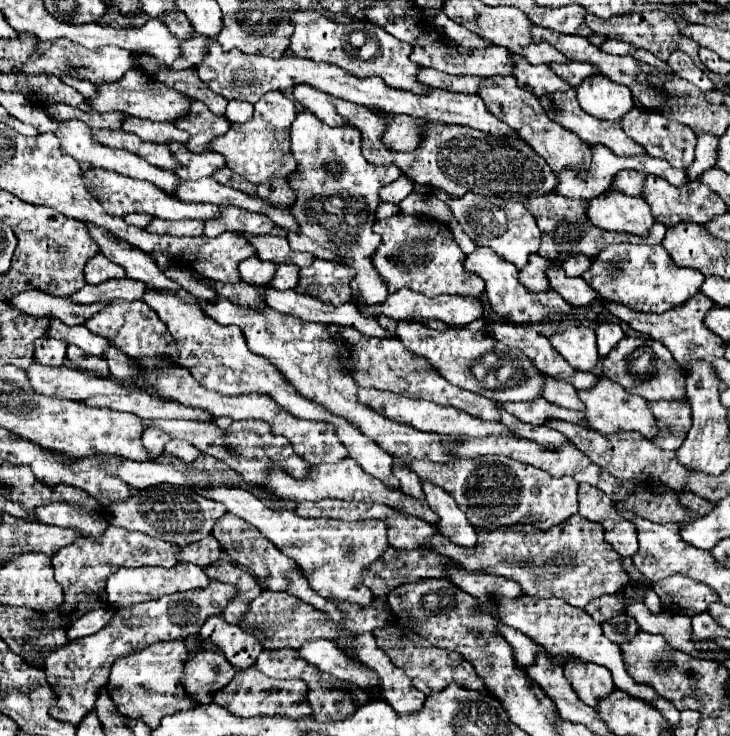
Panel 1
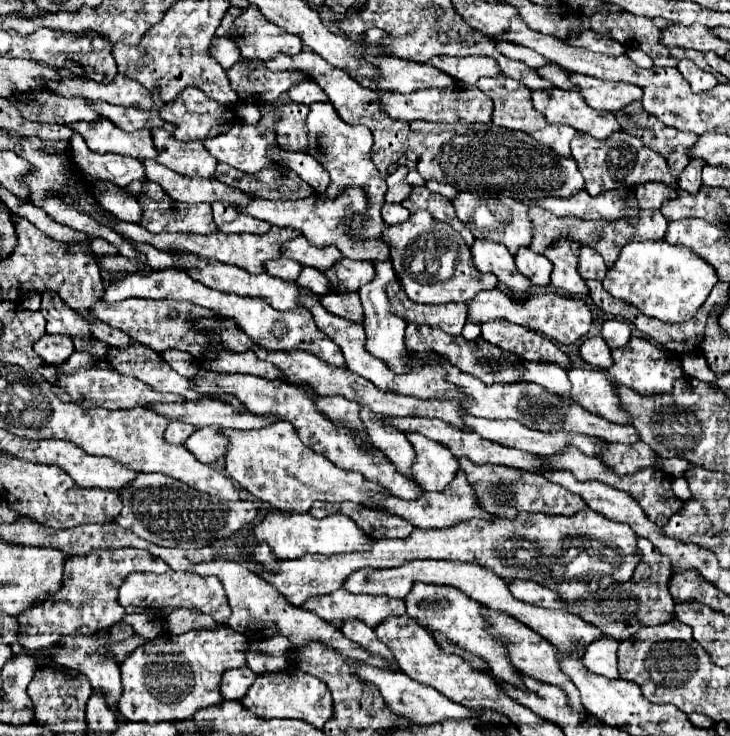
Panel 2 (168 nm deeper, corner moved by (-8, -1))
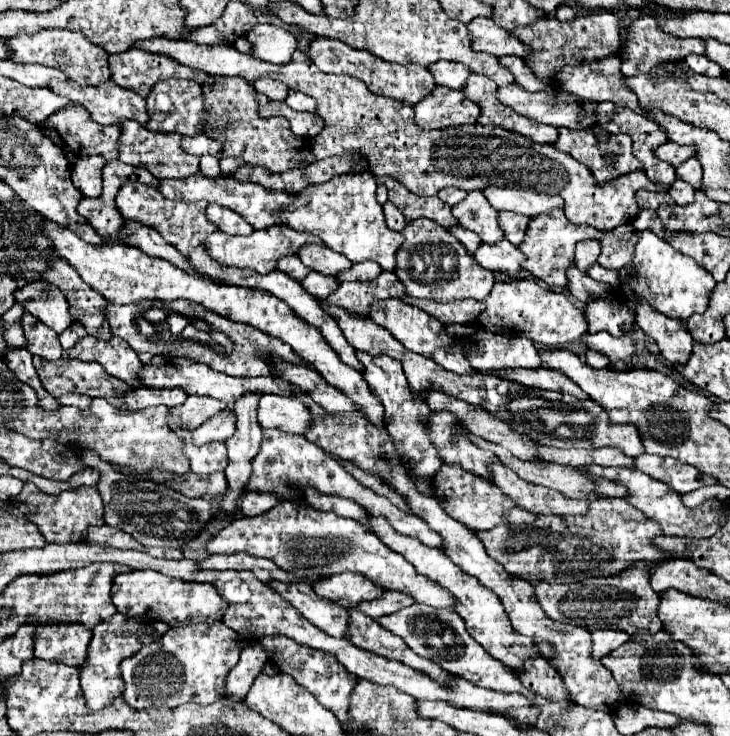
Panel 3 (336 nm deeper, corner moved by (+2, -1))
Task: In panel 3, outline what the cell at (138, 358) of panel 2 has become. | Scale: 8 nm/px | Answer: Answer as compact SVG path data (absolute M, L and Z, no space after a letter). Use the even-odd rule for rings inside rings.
M94 336L82 338L82 342L76 342L74 348L70 348L68 358L78 358L78 360L94 360L104 366L104 370L110 376L116 376L124 380L130 386L140 386L138 380L138 370L142 368L142 362L138 360L136 352L130 350L128 342L122 342L122 338L110 338L110 340L100 340Z

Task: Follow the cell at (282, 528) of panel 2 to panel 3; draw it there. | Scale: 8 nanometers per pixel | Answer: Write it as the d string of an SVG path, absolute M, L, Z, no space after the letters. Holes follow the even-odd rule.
M282 502L274 510L292 512L266 512L254 518L238 518L236 522L222 528L206 544L206 552L210 556L248 552L276 562L276 566L282 566L282 570L294 570L306 576L310 576L310 568L314 570L314 576L358 572L364 578L376 582L380 588L396 588L400 592L408 592L418 604L454 608L454 598L450 598L450 594L446 594L444 588L418 574L402 554L392 552L372 532L362 528L362 524L354 522L352 518L342 518L332 510L314 510L298 502Z

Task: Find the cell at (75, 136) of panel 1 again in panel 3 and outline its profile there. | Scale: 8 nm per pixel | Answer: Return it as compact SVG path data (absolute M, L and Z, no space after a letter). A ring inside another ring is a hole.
M202 172L192 174L188 178L180 178L180 180L160 180L160 192L170 198L170 200L184 200L184 202L198 202L198 200L208 200L208 202L216 202L224 208L230 208L234 212L238 212L246 222L250 222L250 226L254 226L256 230L262 230L266 226L282 226L282 222L278 222L278 218L274 218L274 210L282 210L282 206L290 206L290 202L294 202L296 194L286 194L286 192L276 192L264 186L258 186L256 182L238 182L236 178L206 178Z

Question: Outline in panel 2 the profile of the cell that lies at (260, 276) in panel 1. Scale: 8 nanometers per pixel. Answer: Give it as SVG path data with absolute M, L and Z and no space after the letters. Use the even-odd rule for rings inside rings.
M276 258L276 260L268 260L266 262L266 272L276 276L276 278L282 278L282 280L288 280L288 282L294 282L298 278L302 270L302 264L300 262L294 262L294 260L288 260L288 258Z

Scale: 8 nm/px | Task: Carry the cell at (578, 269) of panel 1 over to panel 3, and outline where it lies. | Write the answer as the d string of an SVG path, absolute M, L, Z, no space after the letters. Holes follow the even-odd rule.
M582 240L582 242L578 242L578 246L576 246L576 266L578 266L578 270L582 270L582 272L586 272L594 262L596 262L596 258L598 258L598 254L600 254L600 242L598 240Z

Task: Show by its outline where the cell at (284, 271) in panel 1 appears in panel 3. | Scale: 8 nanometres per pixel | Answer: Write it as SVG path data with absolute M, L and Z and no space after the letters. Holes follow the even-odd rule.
M310 272L302 282L300 282L302 286L304 286L304 290L308 292L308 294L312 294L312 296L316 296L316 298L328 298L332 292L336 292L338 290L338 282L336 282L336 278L332 278L332 276L324 276L324 274L320 274L320 272Z

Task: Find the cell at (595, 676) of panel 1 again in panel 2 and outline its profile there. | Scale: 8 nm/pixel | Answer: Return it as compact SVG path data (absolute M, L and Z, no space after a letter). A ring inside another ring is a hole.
M604 636L592 642L592 646L588 646L586 654L582 656L582 662L592 674L616 680L620 676L616 666L616 650L618 650L618 640Z

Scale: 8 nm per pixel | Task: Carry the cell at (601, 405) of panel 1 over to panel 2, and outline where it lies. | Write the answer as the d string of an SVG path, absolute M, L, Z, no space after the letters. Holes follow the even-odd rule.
M570 368L568 378L572 382L572 398L584 406L584 410L614 424L630 426L632 416L620 406L620 398L602 370Z

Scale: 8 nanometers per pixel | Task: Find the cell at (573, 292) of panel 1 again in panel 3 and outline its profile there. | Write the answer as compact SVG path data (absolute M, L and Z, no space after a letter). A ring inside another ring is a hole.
M552 210L550 214L538 214L530 220L530 226L526 228L526 238L522 240L520 252L526 256L522 266L538 280L542 280L548 286L566 286L566 268L574 260L574 250L580 240L586 238L598 238L598 230L592 226L578 226L572 224L566 216L564 210Z

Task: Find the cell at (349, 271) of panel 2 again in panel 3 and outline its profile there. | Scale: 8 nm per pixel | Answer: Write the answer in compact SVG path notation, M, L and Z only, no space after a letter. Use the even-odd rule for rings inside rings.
M362 262L362 264L354 264L352 268L338 274L336 280L338 282L344 282L344 280L374 280L374 278L378 278L378 272L382 272L382 268L376 262Z

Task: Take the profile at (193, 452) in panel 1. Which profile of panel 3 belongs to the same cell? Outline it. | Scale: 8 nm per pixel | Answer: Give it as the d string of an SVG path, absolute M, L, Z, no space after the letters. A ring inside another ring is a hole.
M214 414L214 418L206 420L206 424L198 426L194 430L194 444L196 446L204 446L208 442L214 442L214 440L228 440L232 434L234 434L234 426L236 426L236 418L234 414Z

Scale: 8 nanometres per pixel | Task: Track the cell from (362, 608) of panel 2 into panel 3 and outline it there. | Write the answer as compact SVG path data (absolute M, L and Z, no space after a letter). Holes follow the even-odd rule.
M384 592L380 598L372 602L360 602L356 608L360 608L370 618L380 618L396 610L402 610L410 604L414 604L414 598L410 598L410 594L406 592Z

